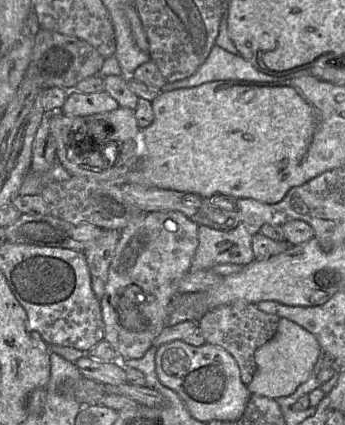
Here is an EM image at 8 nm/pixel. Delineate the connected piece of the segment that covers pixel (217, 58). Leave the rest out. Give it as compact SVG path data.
M214 44L207 59L194 74L182 80L167 82L161 91L194 87L220 80L269 82L278 78L258 71L239 54L230 53Z

